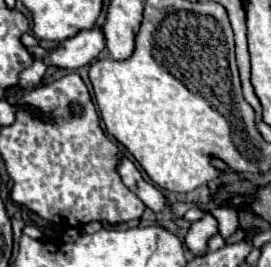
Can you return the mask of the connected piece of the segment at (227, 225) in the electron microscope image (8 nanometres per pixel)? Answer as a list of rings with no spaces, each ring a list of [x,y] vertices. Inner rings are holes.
[[[231,204],[231,206],[217,206],[211,210],[211,214],[219,220],[219,232],[223,238],[231,236],[237,226],[239,226],[239,220],[237,220],[237,208]]]

